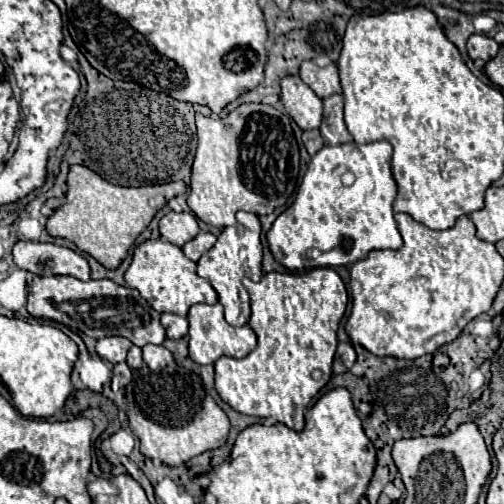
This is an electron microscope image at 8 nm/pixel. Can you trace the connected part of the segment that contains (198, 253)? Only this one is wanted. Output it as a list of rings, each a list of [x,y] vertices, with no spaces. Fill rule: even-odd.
[[[201,232],[197,238],[193,238],[191,242],[187,242],[187,244],[183,246],[183,252],[185,252],[185,256],[187,256],[189,260],[197,262],[197,260],[203,256],[203,252],[207,252],[215,242],[217,242],[217,238],[215,238],[213,234]]]

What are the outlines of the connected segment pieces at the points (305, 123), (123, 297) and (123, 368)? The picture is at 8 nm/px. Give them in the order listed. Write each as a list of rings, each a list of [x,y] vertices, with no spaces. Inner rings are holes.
[[[285,76],[281,80],[281,102],[285,112],[297,122],[301,130],[319,128],[323,118],[323,102],[307,84],[303,84],[301,78]]]
[[[27,274],[27,312],[35,318],[53,320],[69,326],[71,330],[83,332],[91,338],[105,336],[125,336],[135,346],[143,348],[145,344],[163,344],[165,328],[161,326],[161,314],[151,308],[151,304],[141,298],[137,290],[115,284],[113,280],[87,280],[81,282],[73,276],[35,276]]]
[[[126,362],[115,364],[112,370],[111,389],[114,392],[123,389],[132,380],[132,371],[127,366]]]

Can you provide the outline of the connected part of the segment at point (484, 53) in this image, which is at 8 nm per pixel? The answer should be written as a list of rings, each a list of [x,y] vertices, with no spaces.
[[[473,34],[469,40],[467,40],[467,52],[469,52],[469,58],[471,60],[491,60],[499,50],[499,44],[491,38],[491,36],[485,36],[485,34]]]

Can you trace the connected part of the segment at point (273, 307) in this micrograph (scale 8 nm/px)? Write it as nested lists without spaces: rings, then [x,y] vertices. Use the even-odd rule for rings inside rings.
[[[313,268],[305,272],[281,274],[269,272],[259,282],[249,282],[245,278],[245,288],[251,298],[251,320],[249,326],[257,334],[257,348],[237,360],[237,358],[219,358],[215,362],[215,390],[223,402],[227,402],[233,410],[257,418],[273,418],[287,428],[301,432],[305,426],[305,408],[311,398],[329,382],[331,364],[335,356],[335,348],[339,343],[337,331],[339,322],[347,308],[347,288],[339,274],[333,268]],[[321,370],[321,380],[313,380],[311,372]]]

